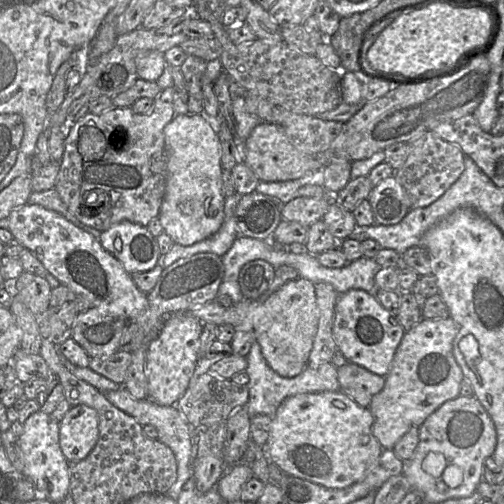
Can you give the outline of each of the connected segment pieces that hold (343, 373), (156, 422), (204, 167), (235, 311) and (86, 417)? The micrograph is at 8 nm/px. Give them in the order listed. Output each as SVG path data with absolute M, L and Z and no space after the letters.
M351 362L338 367L337 375L340 391L365 408L369 407L373 396L385 385L385 377Z
M124 386L116 391L106 392L105 396L111 404L132 416L141 426L148 424L154 426L158 432L157 440L167 445L174 453L177 461L177 480L166 494L177 501L184 484L193 476L190 466L192 449L190 423L187 421L184 414L175 404L172 406L160 406L149 399L137 400L131 396Z
M177 114L164 128L166 188L158 219L176 244L190 246L214 233L224 220L221 146L205 114Z
M301 277L288 281L267 298L243 299L228 307L214 299L185 313L202 323L213 323L217 326L230 324L236 331L253 332L268 365L284 378L299 375L308 365L319 321L314 284Z
M86 405L71 407L60 421L60 448L69 463L85 459L99 439L99 417Z

